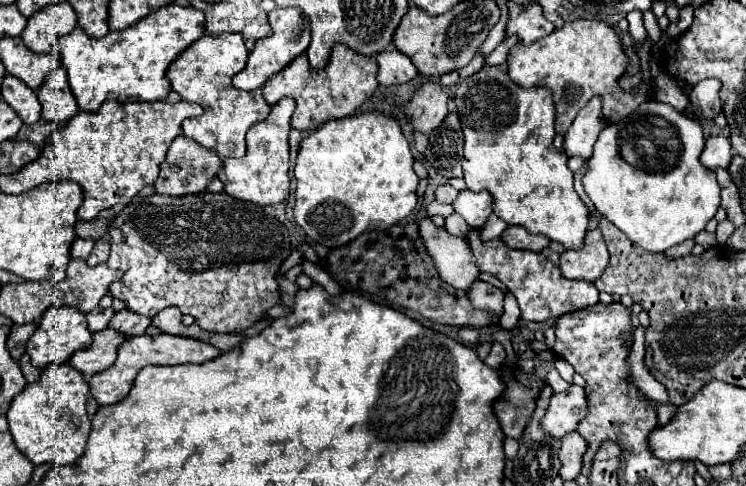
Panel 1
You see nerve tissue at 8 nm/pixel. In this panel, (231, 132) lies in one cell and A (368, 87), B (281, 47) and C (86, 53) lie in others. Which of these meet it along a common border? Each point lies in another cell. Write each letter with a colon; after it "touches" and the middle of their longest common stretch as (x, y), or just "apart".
A: touches (265, 98)
B: touches (240, 71)
C: touches (175, 58)

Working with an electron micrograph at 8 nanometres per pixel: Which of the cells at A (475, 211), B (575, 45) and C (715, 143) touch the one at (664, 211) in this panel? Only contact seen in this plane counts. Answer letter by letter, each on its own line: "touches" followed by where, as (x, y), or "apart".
A: apart
B: touches (629, 113)
C: touches (701, 162)

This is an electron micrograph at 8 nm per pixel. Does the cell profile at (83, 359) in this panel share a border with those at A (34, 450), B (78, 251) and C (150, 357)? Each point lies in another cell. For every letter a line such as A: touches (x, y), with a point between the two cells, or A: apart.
A: touches (77, 369)
B: apart
C: touches (111, 364)

